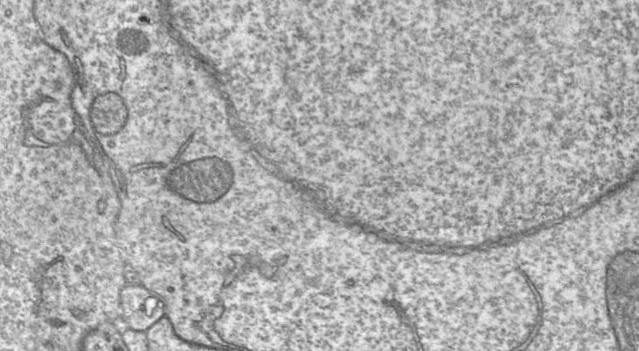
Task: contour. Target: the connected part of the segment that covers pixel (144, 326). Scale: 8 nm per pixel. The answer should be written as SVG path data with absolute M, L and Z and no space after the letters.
M127 284L120 292L120 303L120 321L132 330L146 332L166 315L163 299L143 285Z

